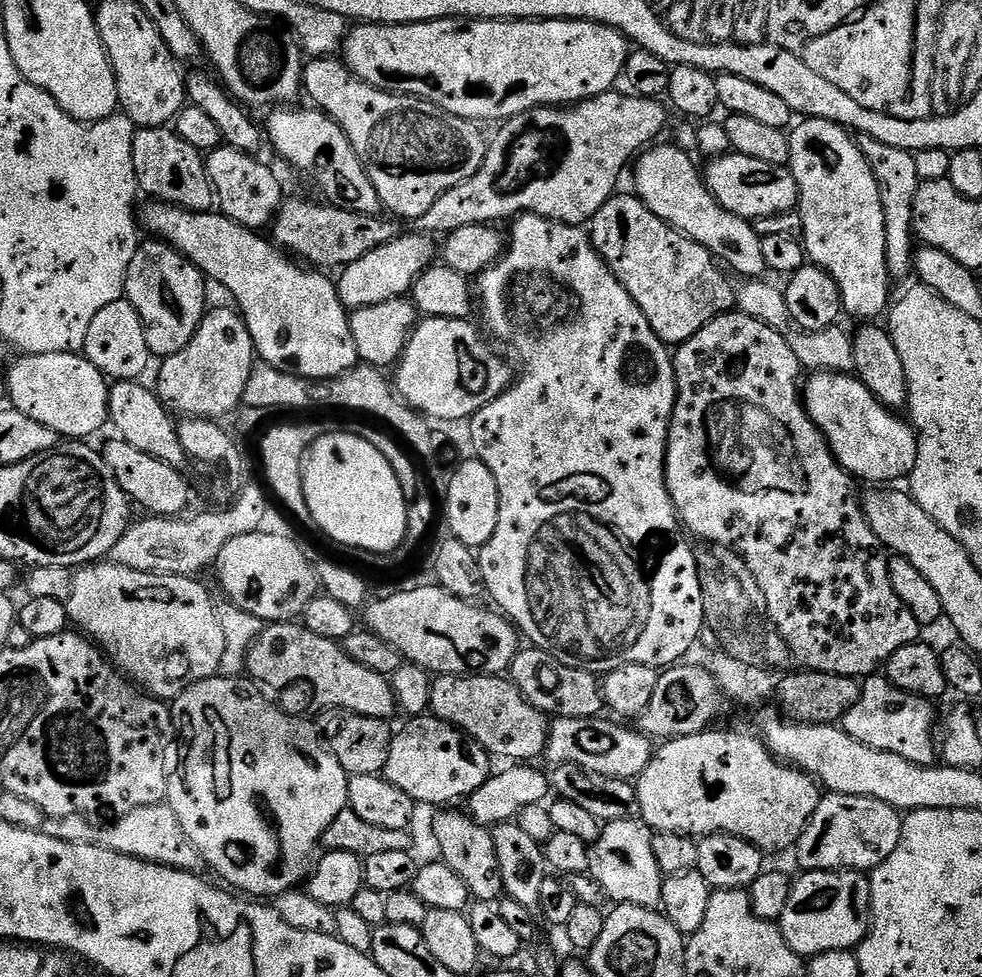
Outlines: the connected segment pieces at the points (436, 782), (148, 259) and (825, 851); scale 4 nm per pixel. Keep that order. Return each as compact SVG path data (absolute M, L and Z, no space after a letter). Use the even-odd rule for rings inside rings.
M431 714L417 716L407 723L401 732L399 729L392 737L390 754L386 758L382 775L394 786L398 786L402 794L410 794L417 805L448 806L451 805L448 804L451 800L463 801L493 775L493 757L488 755L477 740L471 740L459 728L438 720Z
M148 238L136 249L128 267L124 295L138 310L146 330L146 346L153 357L178 354L192 341L198 326L204 321L204 284L206 277L176 249L163 240Z
M828 792L821 795L818 810L814 810L810 822L806 822L800 839L794 845L794 853L804 870L855 870L867 873L894 854L901 823L901 813L886 802L878 802L869 796Z

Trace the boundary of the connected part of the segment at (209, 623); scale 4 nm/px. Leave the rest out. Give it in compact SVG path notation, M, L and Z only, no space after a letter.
M111 562L85 564L73 576L76 577L72 580L72 589L69 590L68 596L66 595L69 621L71 621L83 635L95 641L106 653L107 659L111 661L129 681L135 682L143 691L147 692L148 695L168 702L180 696L187 688L192 687L193 684L197 684L203 680L211 680L219 673L219 663L222 660L222 654L225 653L225 635L222 634L222 625L217 616L217 601L212 601L211 594L199 584L199 579L191 576L168 576L158 573L142 573L138 570L128 569L125 565L113 564Z

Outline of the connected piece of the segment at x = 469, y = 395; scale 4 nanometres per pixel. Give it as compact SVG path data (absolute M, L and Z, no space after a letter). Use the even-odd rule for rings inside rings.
M437 316L424 318L412 329L395 365L394 388L404 403L429 421L467 421L478 409L494 402L512 383L513 369L501 360L492 353L491 346L480 337L472 322Z

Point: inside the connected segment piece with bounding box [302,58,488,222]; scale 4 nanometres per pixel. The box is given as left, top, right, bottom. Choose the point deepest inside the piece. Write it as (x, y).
(413, 151)

